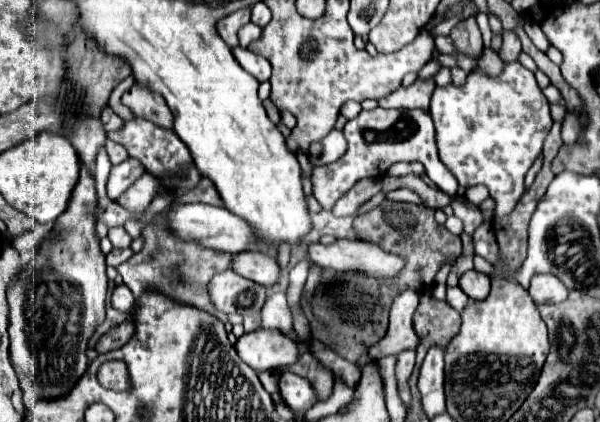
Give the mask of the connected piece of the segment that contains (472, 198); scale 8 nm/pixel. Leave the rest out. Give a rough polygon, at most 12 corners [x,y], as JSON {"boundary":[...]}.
{"boundary":[[471,186],[465,196],[471,204],[479,206],[485,198],[489,198],[487,188]]}

